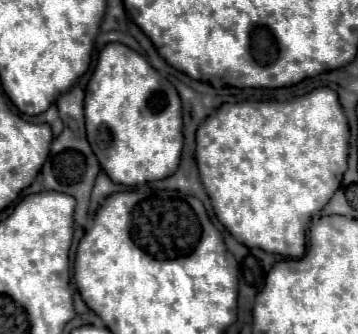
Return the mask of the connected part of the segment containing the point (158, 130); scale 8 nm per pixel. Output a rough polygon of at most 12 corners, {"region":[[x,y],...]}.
{"region":[[106,44],[86,136],[116,184],[174,174],[176,88]]}

